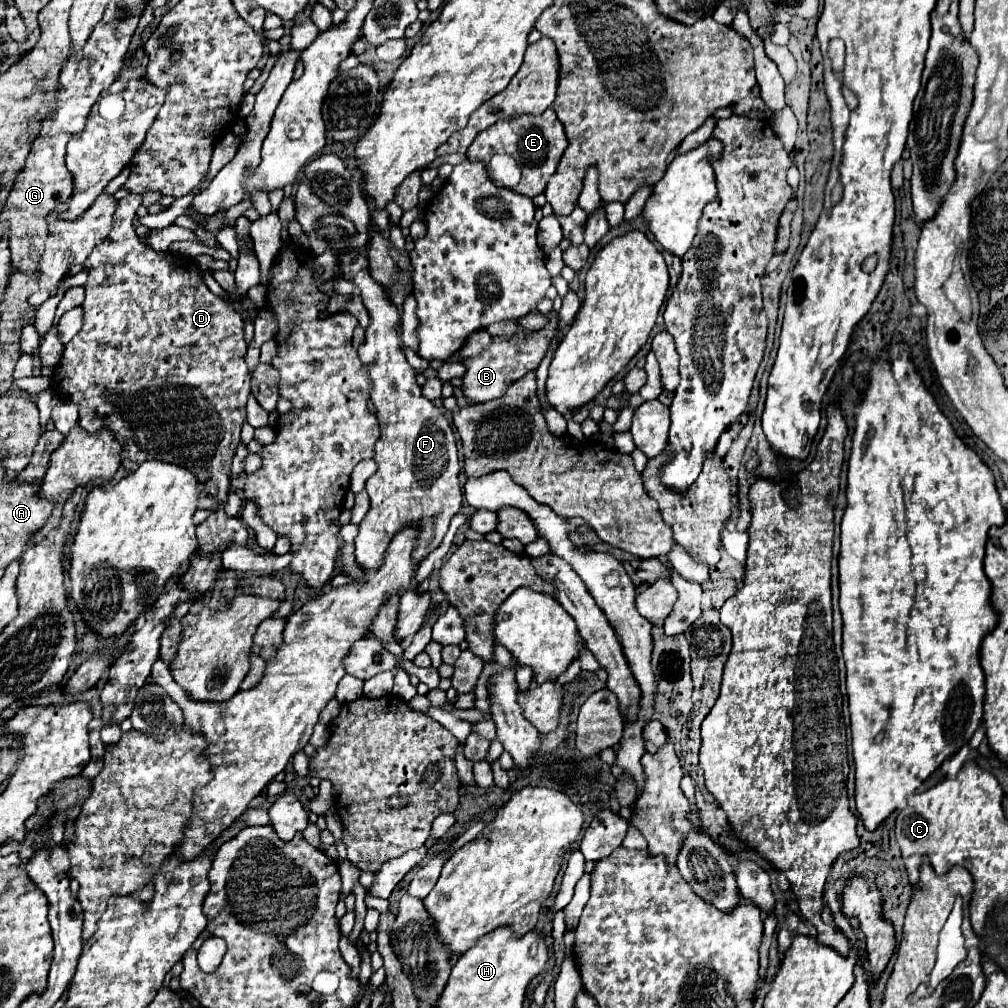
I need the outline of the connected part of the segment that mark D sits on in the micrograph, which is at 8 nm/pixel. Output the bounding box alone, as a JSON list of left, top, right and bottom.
[52,194,250,502]

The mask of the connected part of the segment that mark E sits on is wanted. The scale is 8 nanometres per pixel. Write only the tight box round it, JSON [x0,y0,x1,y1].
[466,108,568,198]

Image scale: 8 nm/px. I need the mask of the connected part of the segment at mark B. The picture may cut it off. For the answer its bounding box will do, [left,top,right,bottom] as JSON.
[462,312,558,402]

